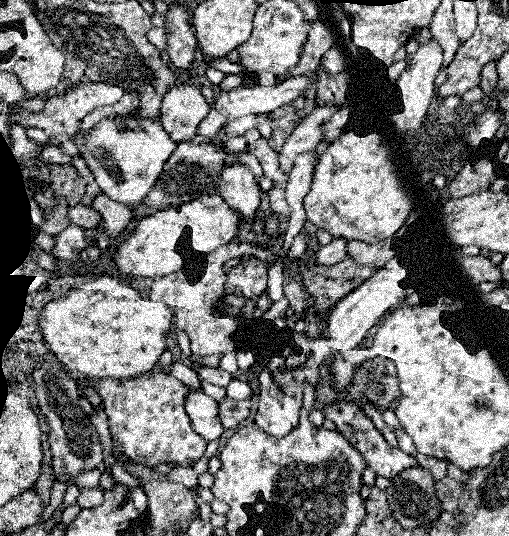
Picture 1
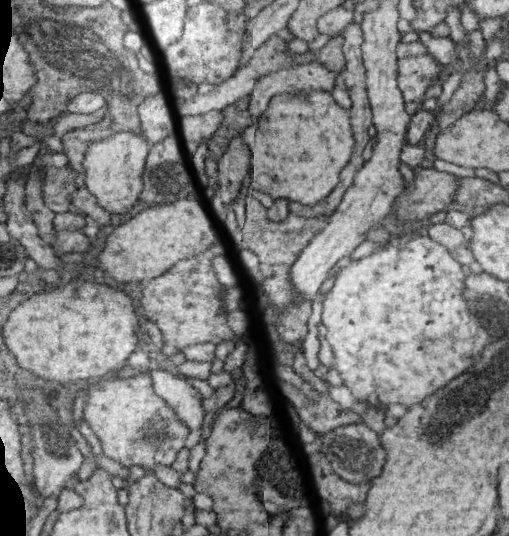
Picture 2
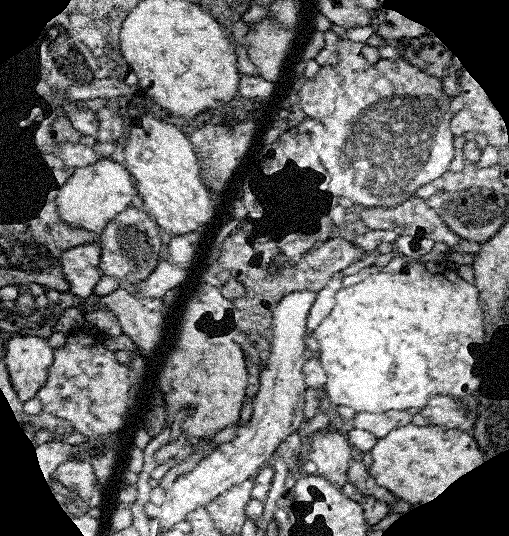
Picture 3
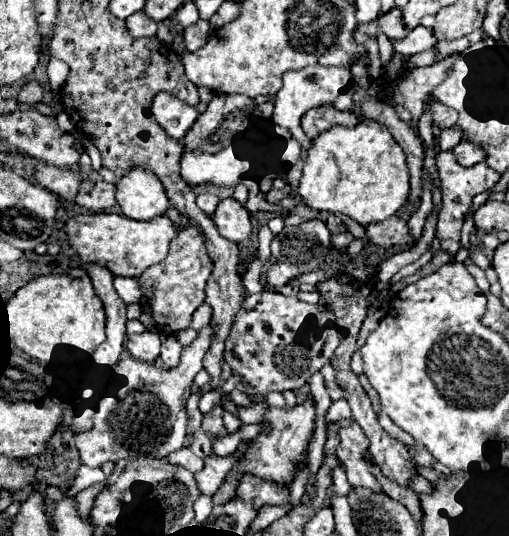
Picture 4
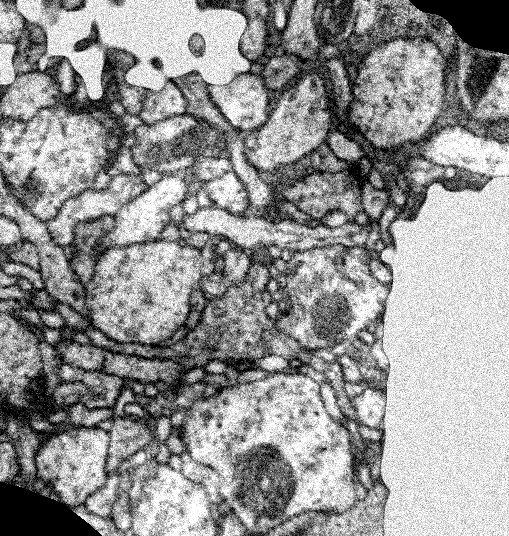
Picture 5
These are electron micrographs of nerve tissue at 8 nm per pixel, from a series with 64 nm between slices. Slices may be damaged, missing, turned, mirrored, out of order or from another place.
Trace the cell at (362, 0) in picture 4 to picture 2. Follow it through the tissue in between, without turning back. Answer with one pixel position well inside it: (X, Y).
(275, 18)

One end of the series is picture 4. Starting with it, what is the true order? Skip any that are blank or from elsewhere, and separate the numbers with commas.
4, 5, 3, 2, 1

